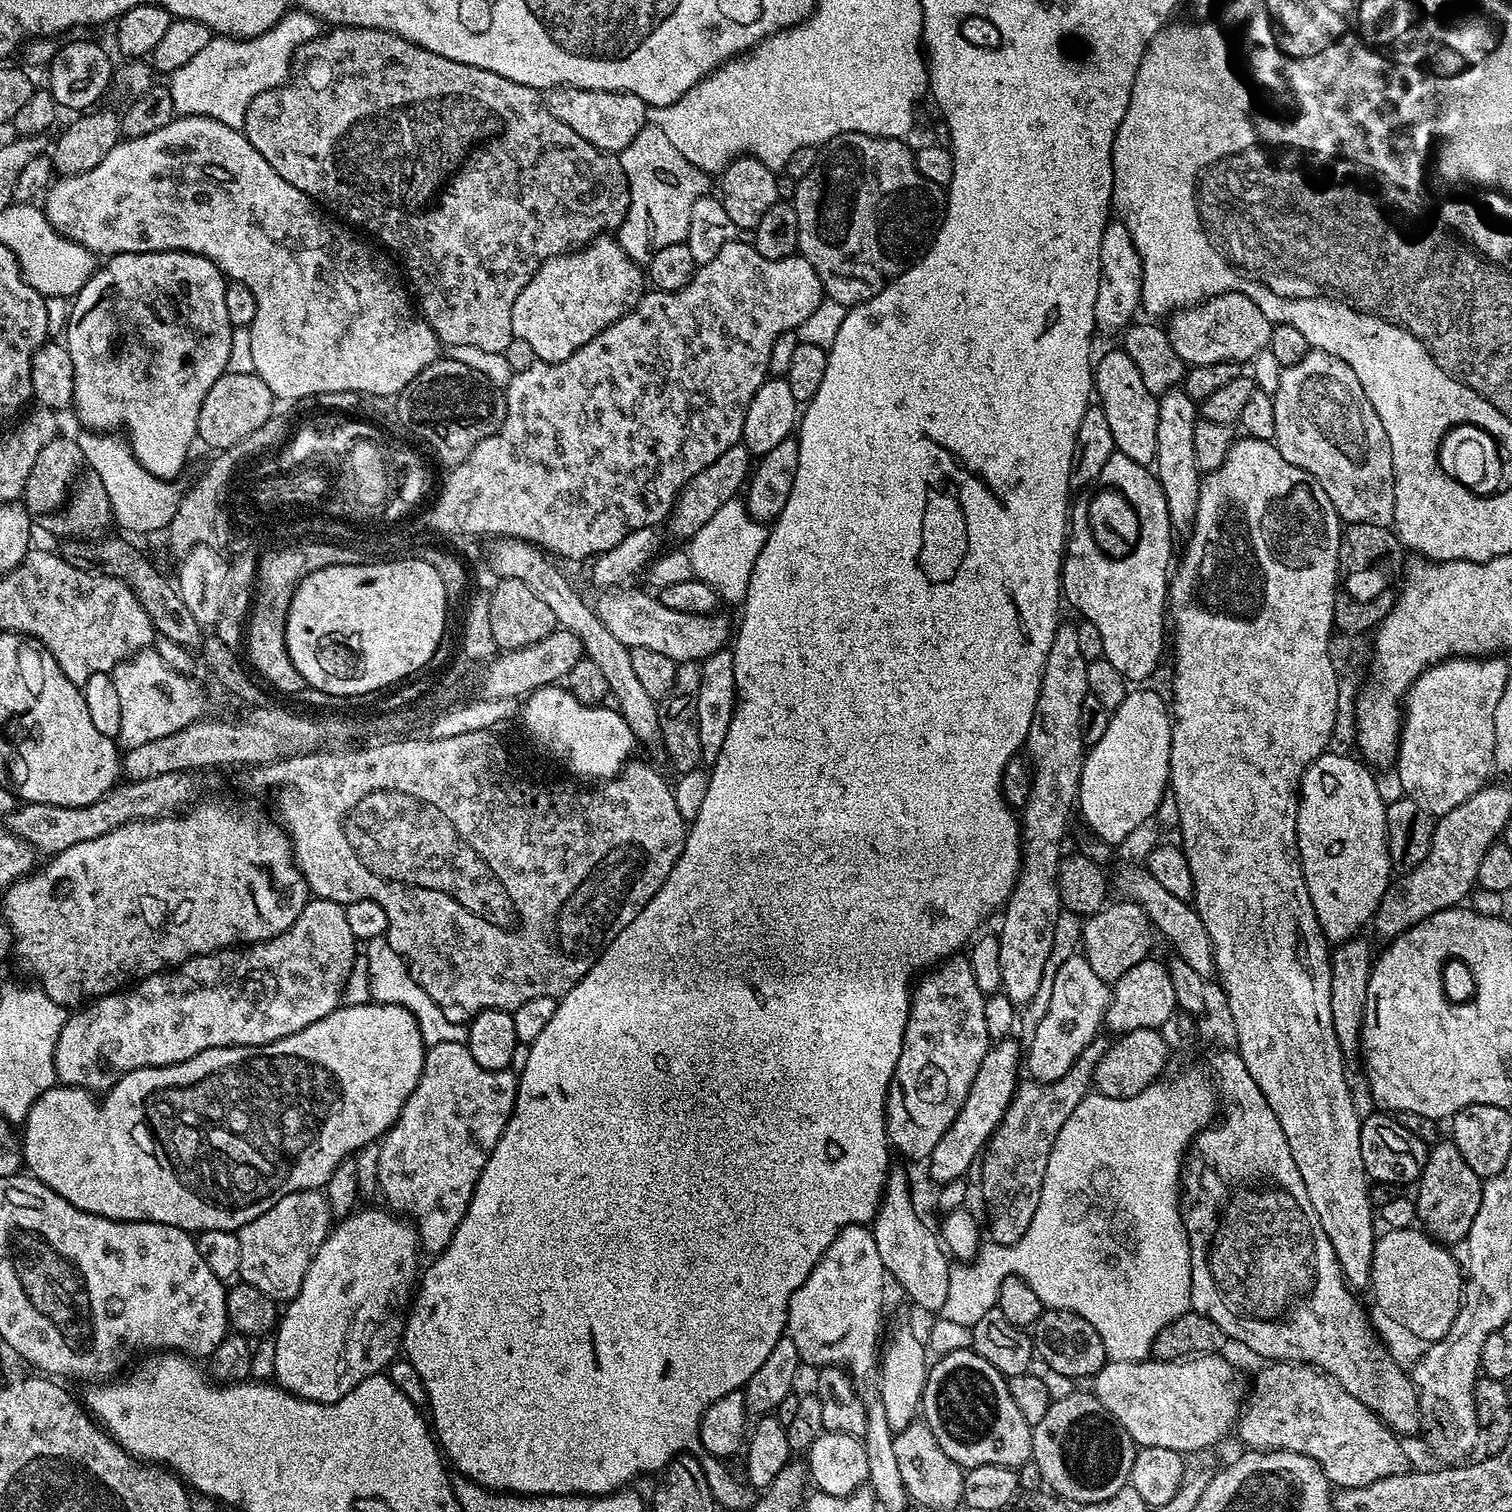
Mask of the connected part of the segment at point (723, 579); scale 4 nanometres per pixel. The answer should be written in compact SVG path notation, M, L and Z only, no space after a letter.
M743 499L726 502L726 506L721 506L710 522L706 522L706 526L702 526L702 530L698 530L698 534L687 541L691 575L709 584L721 601L729 600L736 606L743 605L754 562L758 562L758 554L762 554L767 537L768 528L750 515Z

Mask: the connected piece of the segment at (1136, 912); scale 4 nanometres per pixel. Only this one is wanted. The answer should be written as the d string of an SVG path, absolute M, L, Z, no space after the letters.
M1120 898L1117 904L1109 903L1093 916L1083 921L1082 955L1090 962L1090 967L1098 978L1115 982L1138 962L1149 959L1154 929L1148 915L1127 898Z

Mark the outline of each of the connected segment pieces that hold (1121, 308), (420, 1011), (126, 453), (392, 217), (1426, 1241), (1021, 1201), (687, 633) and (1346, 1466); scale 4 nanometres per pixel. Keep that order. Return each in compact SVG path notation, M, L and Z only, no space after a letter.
M1110 222L1104 228L1104 237L1100 243L1100 285L1096 291L1094 318L1096 332L1116 332L1133 323L1135 312L1141 311L1140 283L1142 282L1142 266L1138 258L1138 250L1126 230L1119 222Z
M379 936L367 941L365 948L368 949L363 949L362 954L369 960L367 963L369 994L375 1003L393 1004L410 1010L410 1014L414 1014L414 1018L418 1022L420 1033L428 1048L438 1046L438 1042L458 1042L467 1045L467 1027L458 1022L450 1022L450 1018L446 1018L446 1014L432 1001L430 994L426 994L426 990L422 990L422 986L418 986L418 982L412 980L412 976L408 972L408 963L400 957L398 950L394 950L394 946L390 946L387 938Z
M91 429L80 432L75 435L75 439L83 456L102 479L107 497L110 498L113 521L130 532L142 532L150 528L165 529L178 510L178 502L186 491L185 487L178 486L177 481L158 479L150 474L121 435Z
M336 26L298 46L288 79L279 88L266 90L250 102L244 112L242 131L250 146L254 146L254 150L258 150L258 154L262 154L262 158L266 158L290 186L305 192L317 205L329 204L338 215L357 224L352 226L365 228L369 237L377 236L390 251L400 255L401 262L408 267L407 279L419 315L432 327L441 345L449 349L474 346L477 350L507 353L514 338L510 326L514 302L518 294L522 294L522 286L534 278L538 266L563 252L583 248L596 236L615 233L630 210L630 186L619 155L604 152L586 142L586 138L574 134L566 122L558 122L544 105L541 89L522 86L522 82L510 82L510 78L502 78L502 74L494 74L494 70L482 70L478 66L466 66L466 62L442 58L442 54L434 54L398 34L377 28Z
M1419 1227L1388 1228L1376 1237L1374 1254L1372 1255L1372 1278L1370 1293L1372 1300L1382 1306L1397 1322L1412 1330L1418 1338L1433 1342L1439 1341L1450 1330L1454 1318L1459 1312L1464 1295L1465 1277L1462 1275L1462 1264L1451 1256L1449 1249L1440 1241L1432 1239Z
M1107 1035L1095 1036L1086 1050L1078 1054L1074 1066L1054 1082L1024 1078L1017 1084L1010 1106L1002 1122L992 1132L978 1164L980 1192L984 1195L984 1208L988 1211L986 1232L992 1235L989 1236L991 1243L1013 1244L1026 1234L1042 1198L1042 1182L1046 1178L1050 1150L1074 1108L1090 1093L1096 1064L1102 1062L1102 1054L1106 1054L1109 1043Z
M621 586L601 591L600 597L594 600L596 613L600 615L600 621L604 623L606 630L610 630L610 634L614 634L614 638L618 638L618 642L622 642L627 648L655 650L657 654L666 654L666 658L677 662L702 662L729 643L734 628L733 625L728 625L727 618L720 616L721 614L703 616L670 610L670 606L662 606L660 599L651 591L639 592L632 587L634 586Z
M1268 1362L1263 1365L1265 1368L1256 1376L1256 1381L1251 1381L1250 1391L1246 1396L1246 1403L1243 1405L1238 1421L1238 1432L1240 1428L1240 1440L1245 1445L1245 1449L1254 1452L1293 1452L1294 1454L1306 1454L1306 1458L1310 1458L1314 1462L1318 1462L1318 1466L1326 1474L1328 1483L1337 1489L1361 1488L1362 1486L1370 1486L1370 1482L1378 1482L1387 1476L1397 1476L1409 1467L1408 1456L1404 1453L1404 1448L1400 1445L1401 1437L1393 1432L1380 1417L1375 1416L1369 1408L1362 1402L1358 1402L1358 1398L1354 1398L1354 1394L1346 1394L1346 1390L1342 1390L1342 1386L1333 1376L1326 1375L1325 1372L1319 1372L1317 1368L1312 1368L1308 1364L1290 1364L1287 1362Z

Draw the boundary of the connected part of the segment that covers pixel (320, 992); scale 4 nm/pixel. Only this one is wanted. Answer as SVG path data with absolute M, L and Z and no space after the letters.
M319 898L309 899L308 905L294 918L294 926L282 934L278 934L269 940L249 943L247 946L237 946L235 948L223 948L220 952L211 952L205 956L191 956L189 960L183 960L163 972L155 972L153 976L146 976L143 980L133 983L131 986L118 991L111 992L109 996L102 996L85 1003L83 1007L65 1019L62 1026L62 1034L58 1034L58 1046L54 1050L54 1070L57 1081L61 1085L69 1088L87 1088L89 1092L96 1094L101 1090L107 1090L114 1083L114 1076L104 1069L104 1064L108 1068L113 1068L116 1074L133 1072L139 1068L161 1068L170 1066L178 1062L186 1062L194 1058L194 1054L202 1054L202 1050L207 1048L231 1048L239 1046L242 1048L260 1048L264 1044L269 1044L275 1040L286 1038L290 1034L298 1034L298 1030L306 1030L314 1022L326 1018L335 1008L341 1007L341 993L344 991L344 983L350 976L351 967L358 955L358 941L356 935L350 930L346 919L344 905L333 900L322 900Z

